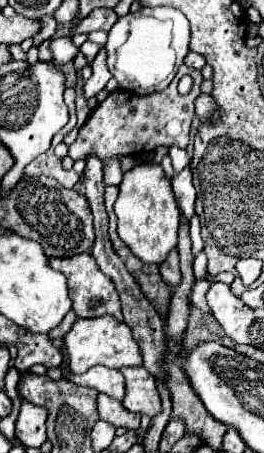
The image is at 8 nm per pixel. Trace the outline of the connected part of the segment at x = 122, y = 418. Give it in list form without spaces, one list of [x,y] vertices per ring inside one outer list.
[[[99,394],[97,408],[99,408],[101,420],[111,422],[113,426],[123,426],[123,428],[127,428],[127,430],[137,430],[137,428],[139,428],[141,416],[139,416],[139,414],[131,414],[129,410],[125,410],[125,408],[121,406],[119,400],[115,400],[115,398],[107,396],[107,394]]]

